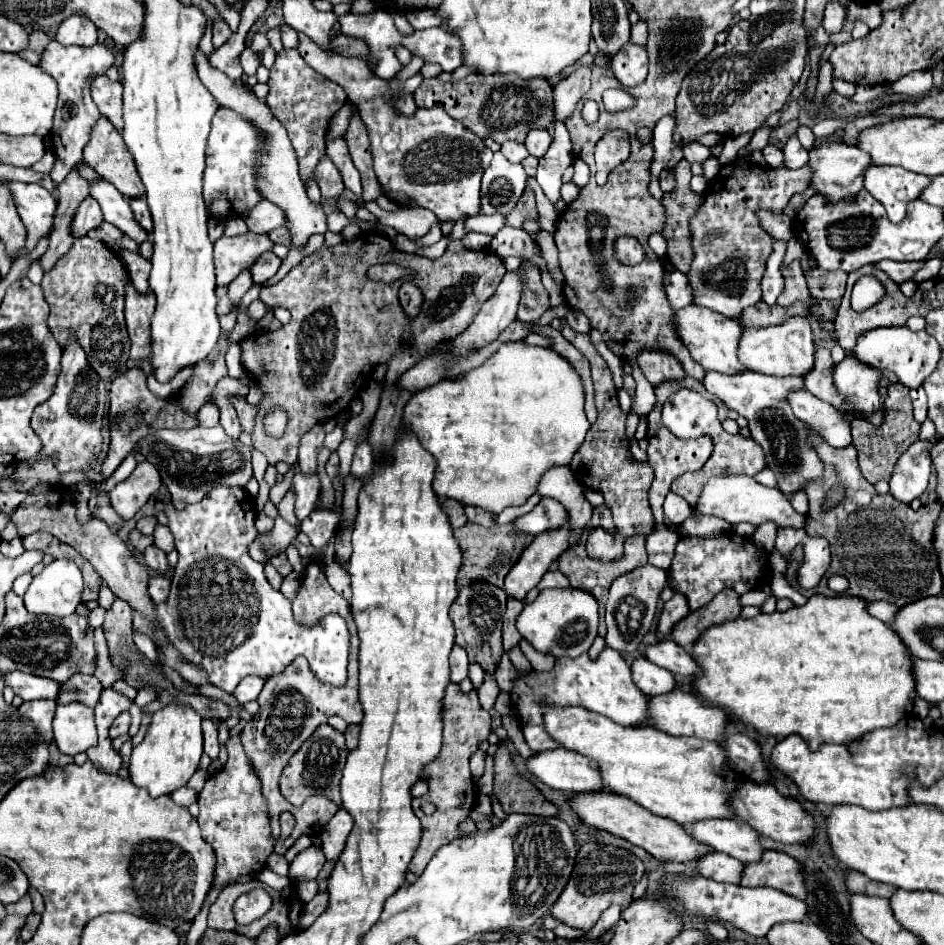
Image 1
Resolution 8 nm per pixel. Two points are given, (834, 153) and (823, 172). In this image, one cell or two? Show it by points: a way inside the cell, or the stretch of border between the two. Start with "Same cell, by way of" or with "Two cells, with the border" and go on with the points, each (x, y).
Same cell, by way of (830, 163)

